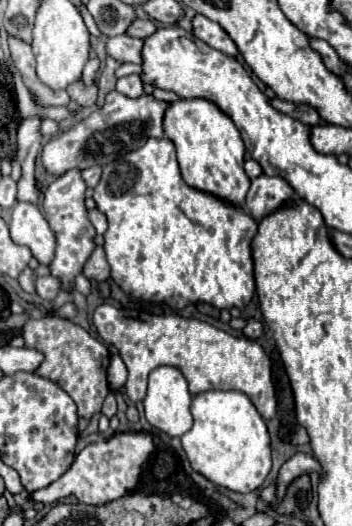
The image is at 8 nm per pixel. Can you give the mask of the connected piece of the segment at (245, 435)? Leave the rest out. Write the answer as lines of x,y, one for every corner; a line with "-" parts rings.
209,390
193,396
193,428
181,436
191,468
217,486
233,492
257,490
271,470
271,448
265,420
241,392

